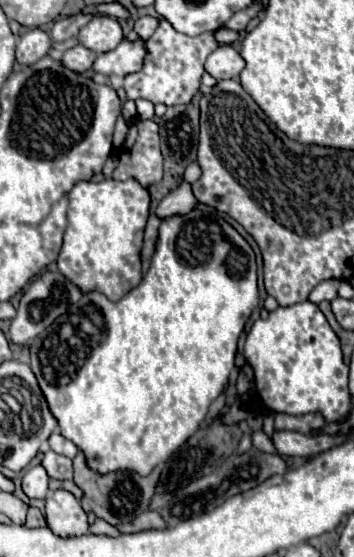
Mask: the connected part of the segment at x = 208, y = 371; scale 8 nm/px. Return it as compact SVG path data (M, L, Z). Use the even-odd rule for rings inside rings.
M198 204L190 214L174 216L162 222L160 238L158 238L156 252L152 256L150 270L144 274L144 280L140 282L140 286L128 292L128 296L124 296L120 302L110 302L100 292L84 294L78 300L78 304L74 304L66 314L62 314L50 328L46 328L40 336L32 338L28 342L30 368L44 392L44 398L50 406L52 416L58 420L60 434L72 440L84 452L86 464L94 472L108 474L108 472L118 472L118 470L132 470L132 472L138 472L140 476L148 476L158 464L166 462L182 444L186 444L186 440L198 430L200 422L206 418L210 404L224 390L224 384L228 382L228 376L234 368L238 338L246 326L246 320L250 318L256 306L258 306L258 286L256 286L254 250L214 208Z

